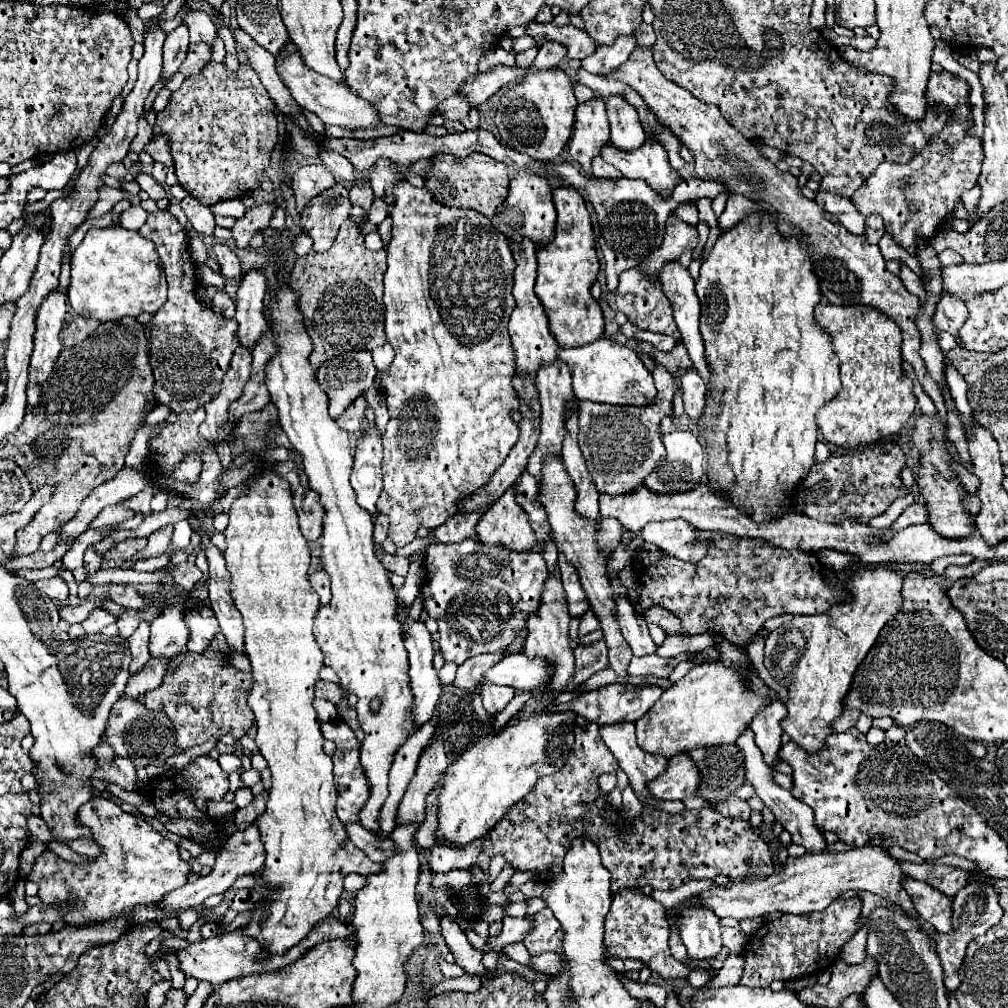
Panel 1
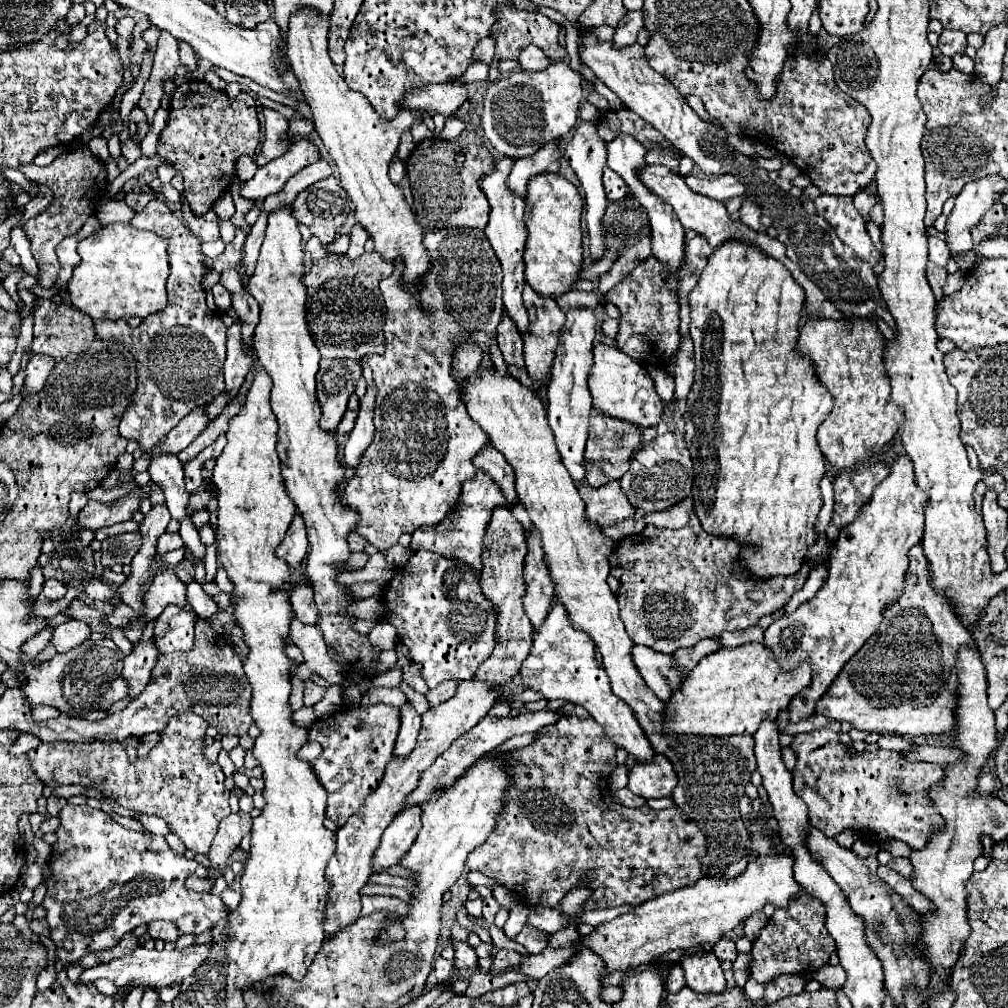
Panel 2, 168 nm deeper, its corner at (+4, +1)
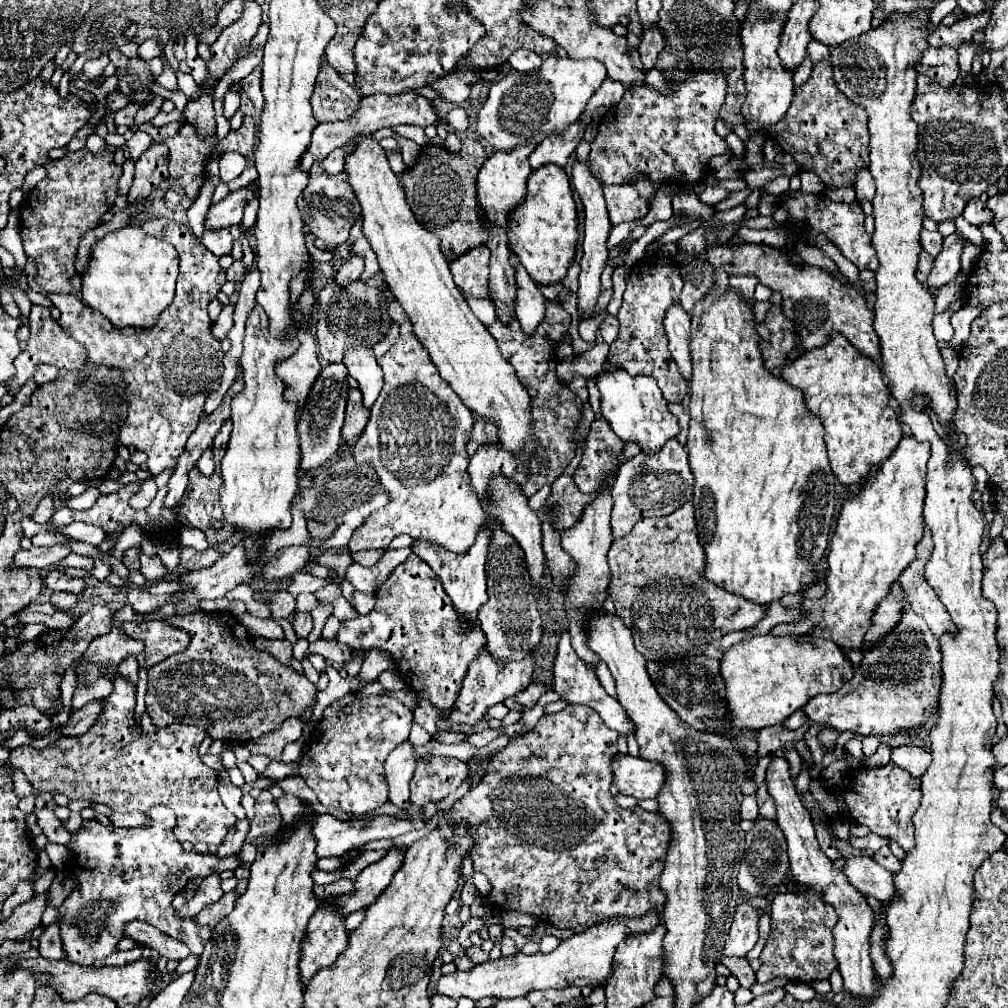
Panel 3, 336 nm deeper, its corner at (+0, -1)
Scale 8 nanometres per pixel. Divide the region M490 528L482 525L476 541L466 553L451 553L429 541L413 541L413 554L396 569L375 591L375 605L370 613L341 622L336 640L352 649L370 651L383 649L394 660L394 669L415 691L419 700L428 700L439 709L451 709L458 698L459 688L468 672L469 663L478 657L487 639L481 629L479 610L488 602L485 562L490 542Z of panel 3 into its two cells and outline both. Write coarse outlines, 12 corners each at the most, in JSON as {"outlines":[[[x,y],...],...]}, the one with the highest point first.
{"outlines":[[[490,528],[466,553],[429,541],[411,550],[440,577],[462,625],[481,626],[488,602],[485,562]],[[416,554],[335,638],[383,649],[418,701],[455,705],[487,643]]]}

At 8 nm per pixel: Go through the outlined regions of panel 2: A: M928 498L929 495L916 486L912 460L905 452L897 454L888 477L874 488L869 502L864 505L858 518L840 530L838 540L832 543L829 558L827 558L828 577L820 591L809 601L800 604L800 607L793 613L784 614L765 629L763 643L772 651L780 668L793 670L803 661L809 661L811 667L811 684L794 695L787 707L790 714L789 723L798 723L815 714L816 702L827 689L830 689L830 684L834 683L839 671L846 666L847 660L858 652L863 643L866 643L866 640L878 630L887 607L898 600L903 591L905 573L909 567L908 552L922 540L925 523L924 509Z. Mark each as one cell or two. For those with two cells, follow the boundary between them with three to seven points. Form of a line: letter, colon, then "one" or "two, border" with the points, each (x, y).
A: one

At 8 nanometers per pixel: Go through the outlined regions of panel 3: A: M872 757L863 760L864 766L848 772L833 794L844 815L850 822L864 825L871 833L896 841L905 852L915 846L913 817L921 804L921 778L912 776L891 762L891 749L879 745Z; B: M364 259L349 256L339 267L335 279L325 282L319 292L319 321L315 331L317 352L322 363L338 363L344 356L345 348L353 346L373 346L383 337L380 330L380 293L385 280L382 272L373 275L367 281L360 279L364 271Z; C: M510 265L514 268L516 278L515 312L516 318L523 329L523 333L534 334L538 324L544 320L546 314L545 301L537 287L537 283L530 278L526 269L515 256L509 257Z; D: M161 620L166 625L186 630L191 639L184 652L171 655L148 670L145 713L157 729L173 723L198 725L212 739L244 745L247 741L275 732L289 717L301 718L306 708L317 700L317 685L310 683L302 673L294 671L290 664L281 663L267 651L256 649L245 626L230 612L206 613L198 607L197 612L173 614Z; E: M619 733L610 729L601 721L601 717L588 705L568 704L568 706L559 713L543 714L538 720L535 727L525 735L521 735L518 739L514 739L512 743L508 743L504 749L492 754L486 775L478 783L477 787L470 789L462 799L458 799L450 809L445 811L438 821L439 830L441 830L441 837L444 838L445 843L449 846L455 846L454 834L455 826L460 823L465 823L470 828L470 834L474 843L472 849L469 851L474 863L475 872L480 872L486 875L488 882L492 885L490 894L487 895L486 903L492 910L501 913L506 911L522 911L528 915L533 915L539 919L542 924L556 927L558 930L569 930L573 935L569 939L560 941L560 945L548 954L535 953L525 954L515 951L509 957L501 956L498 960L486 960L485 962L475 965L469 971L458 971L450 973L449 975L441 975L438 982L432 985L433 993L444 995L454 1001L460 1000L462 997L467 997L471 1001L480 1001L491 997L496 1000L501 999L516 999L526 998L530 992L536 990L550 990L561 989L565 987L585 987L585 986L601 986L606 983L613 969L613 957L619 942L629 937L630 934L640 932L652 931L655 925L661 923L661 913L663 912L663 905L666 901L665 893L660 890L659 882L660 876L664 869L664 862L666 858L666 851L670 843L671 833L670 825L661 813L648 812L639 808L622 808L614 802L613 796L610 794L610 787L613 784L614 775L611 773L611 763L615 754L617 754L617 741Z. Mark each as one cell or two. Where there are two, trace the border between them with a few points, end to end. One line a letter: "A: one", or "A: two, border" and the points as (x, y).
A: two, border (890, 762), (877, 767), (864, 766)
B: two, border (333, 279), (339, 286), (343, 287), (348, 286), (357, 278), (359, 279)
C: one
D: one
E: two, border (660, 914), (651, 908), (639, 917), (611, 917), (573, 934)

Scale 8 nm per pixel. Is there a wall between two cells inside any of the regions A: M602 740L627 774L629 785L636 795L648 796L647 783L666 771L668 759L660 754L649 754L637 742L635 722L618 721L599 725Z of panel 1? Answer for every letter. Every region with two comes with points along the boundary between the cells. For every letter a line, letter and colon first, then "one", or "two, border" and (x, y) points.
A: one

